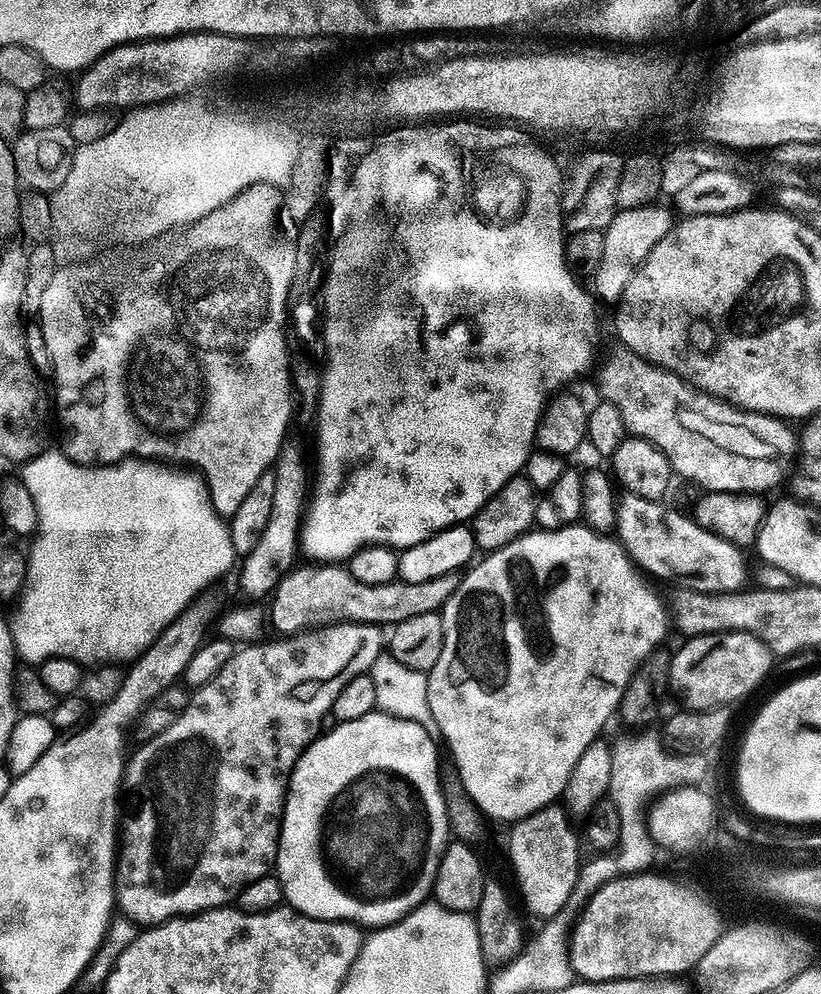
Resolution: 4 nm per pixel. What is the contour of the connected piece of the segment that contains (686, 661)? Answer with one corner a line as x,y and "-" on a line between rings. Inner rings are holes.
713,632
710,636
694,636
683,641
677,652
671,653
672,665
668,667
668,684
680,695
685,709
693,712
707,712
713,708
728,706
731,700
740,700
752,692
768,676
774,654
758,638
745,632

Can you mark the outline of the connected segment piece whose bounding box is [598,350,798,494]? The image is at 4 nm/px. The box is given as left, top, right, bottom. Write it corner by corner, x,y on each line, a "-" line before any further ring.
627,350
621,351
621,353
621,356
616,357
610,364
608,380
599,381
599,395
603,399
609,400
614,406
618,406
618,414
622,414
622,422
625,429
633,437
640,437
655,446
667,458
670,468
677,477
680,475
682,479
689,480
692,484
697,484
700,490
704,492
765,494
764,492
778,487
784,479
785,483
793,475
794,465
798,460
798,436
795,431
792,433
788,429
791,427
785,421
774,416
767,416
761,412
748,412
744,408
735,408
733,404
719,400
717,396
708,396
704,392
699,392
697,388
685,382
681,376
676,376
672,372
667,372
664,368
658,367
656,364
646,362
641,356
633,356

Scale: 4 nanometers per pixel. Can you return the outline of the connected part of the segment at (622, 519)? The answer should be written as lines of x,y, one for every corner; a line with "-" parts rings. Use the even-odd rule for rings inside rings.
627,493
617,503
616,536
641,571
664,580
680,582
685,589
721,595
745,587
746,562
743,551
698,526
687,513
680,513
665,503
-
628,515
632,521
628,524

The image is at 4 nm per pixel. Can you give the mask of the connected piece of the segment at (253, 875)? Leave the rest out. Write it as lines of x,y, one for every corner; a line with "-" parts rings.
332,624
322,629
308,630
293,638
278,638
274,644
249,643
241,650
233,651
230,662
218,670
210,682
191,693
192,701
177,715
167,730
162,730
152,740
143,741
140,749
131,753
126,764
126,815
118,837
116,858
116,903
119,911
141,926
161,924
176,916
191,916
208,908
231,905
236,895
250,882
269,875
276,862
280,841
280,813
284,811
284,794
288,787
288,775
298,758
321,735
320,723
331,713
338,690
350,682
350,678
365,675
386,648
386,632
379,624

